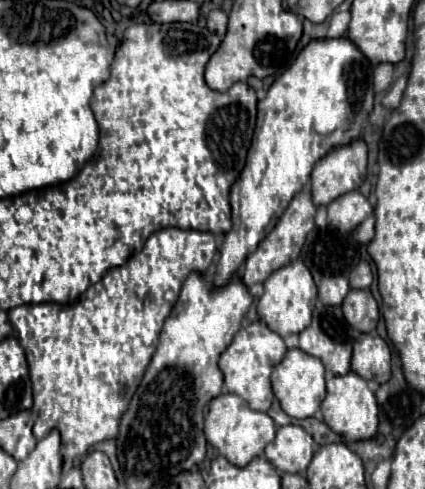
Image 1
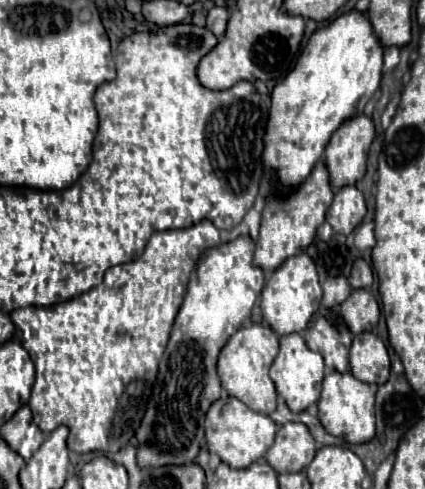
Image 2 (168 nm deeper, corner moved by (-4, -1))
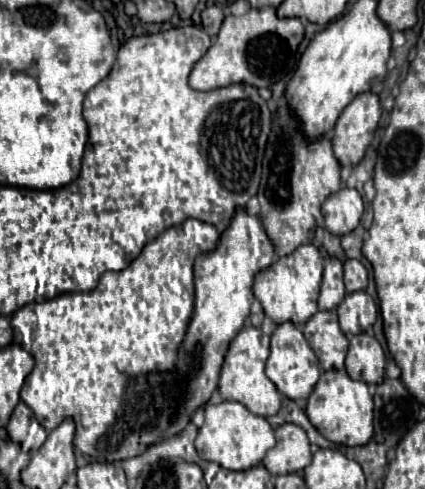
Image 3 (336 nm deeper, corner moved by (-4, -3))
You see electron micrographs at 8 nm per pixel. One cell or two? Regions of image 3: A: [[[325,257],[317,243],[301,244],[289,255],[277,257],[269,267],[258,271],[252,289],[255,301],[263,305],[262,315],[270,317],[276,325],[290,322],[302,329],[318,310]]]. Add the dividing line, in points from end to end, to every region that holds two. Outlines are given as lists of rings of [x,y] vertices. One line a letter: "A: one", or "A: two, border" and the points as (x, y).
A: one

